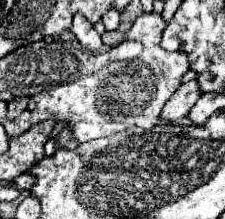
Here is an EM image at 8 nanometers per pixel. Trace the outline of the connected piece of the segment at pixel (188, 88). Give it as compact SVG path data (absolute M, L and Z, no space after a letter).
M188 81L184 83L176 95L166 103L162 109L162 119L164 121L178 121L190 113L190 107L194 107L194 101L198 101L202 95L198 81Z

